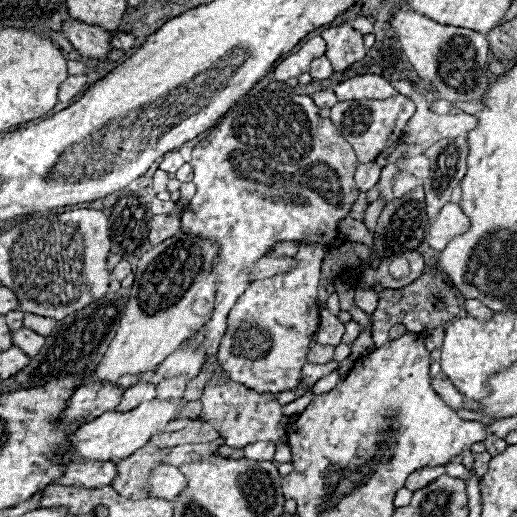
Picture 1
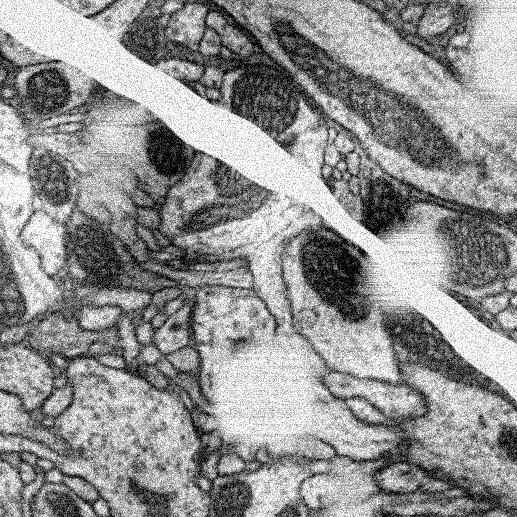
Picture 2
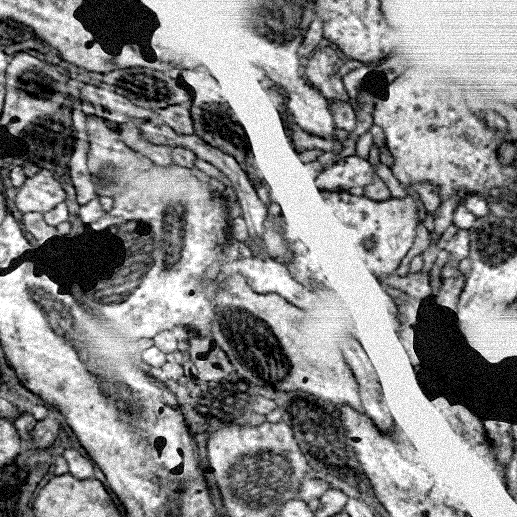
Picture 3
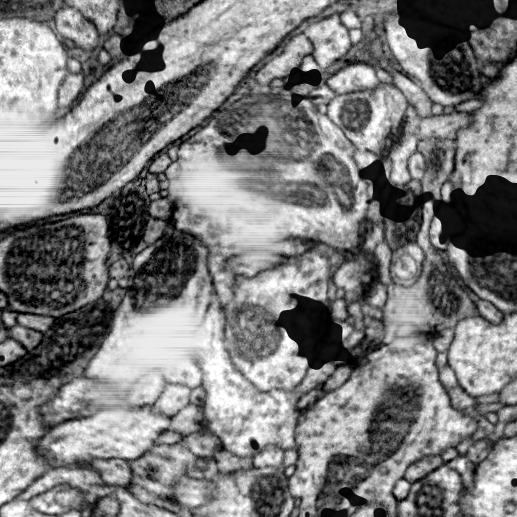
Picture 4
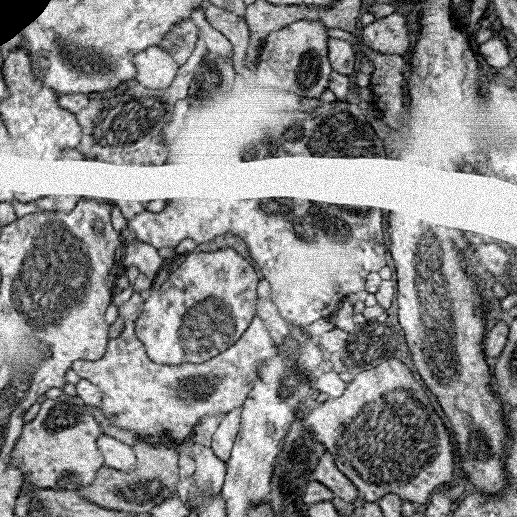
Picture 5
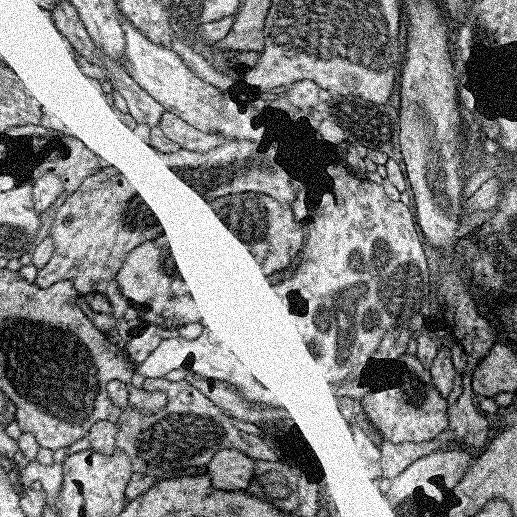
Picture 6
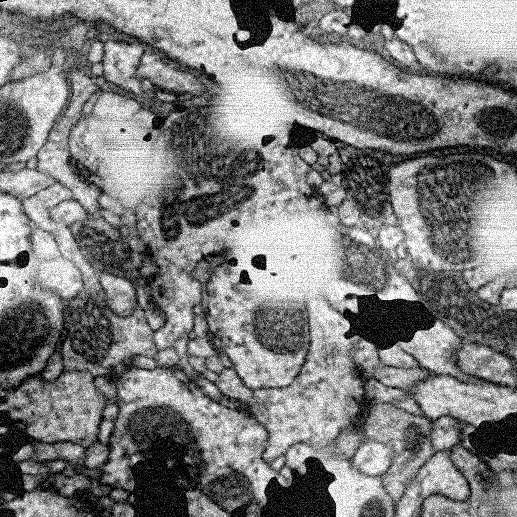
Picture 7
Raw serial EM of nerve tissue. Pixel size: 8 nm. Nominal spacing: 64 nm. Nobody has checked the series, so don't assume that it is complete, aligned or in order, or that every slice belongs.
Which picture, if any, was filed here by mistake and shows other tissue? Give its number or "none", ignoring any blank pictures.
none

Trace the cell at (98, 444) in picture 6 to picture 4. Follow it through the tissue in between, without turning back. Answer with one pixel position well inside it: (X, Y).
(442, 341)

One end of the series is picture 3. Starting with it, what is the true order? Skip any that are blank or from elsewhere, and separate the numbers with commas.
3, 2, 1, 4, 7, 5, 6

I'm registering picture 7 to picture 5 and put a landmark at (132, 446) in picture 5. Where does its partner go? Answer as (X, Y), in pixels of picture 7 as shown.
(362, 442)

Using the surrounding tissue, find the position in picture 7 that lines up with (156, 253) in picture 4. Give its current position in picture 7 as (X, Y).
(352, 234)

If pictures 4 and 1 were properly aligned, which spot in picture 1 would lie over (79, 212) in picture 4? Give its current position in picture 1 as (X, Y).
(78, 201)

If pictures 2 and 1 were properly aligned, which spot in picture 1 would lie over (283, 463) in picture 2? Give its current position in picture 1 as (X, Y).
(198, 451)

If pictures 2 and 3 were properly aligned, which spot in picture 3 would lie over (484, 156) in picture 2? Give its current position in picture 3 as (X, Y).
(158, 506)

